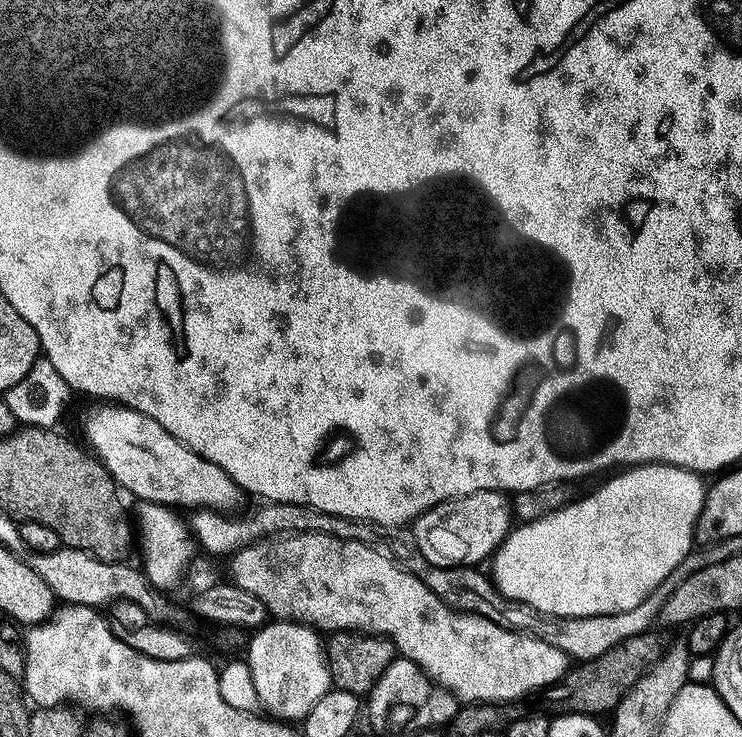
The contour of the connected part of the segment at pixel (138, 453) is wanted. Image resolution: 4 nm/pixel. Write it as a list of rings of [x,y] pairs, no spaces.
[[[100,402],[97,405],[97,408],[90,409],[84,416],[83,443],[91,449],[97,460],[103,462],[108,473],[116,479],[121,489],[126,490],[129,497],[137,496],[135,499],[140,502],[149,500],[155,504],[175,506],[180,510],[212,509],[227,513],[230,510],[228,508],[236,510],[241,507],[243,489],[234,482],[234,478],[230,478],[230,474],[226,474],[226,470],[222,470],[222,466],[199,456],[178,438],[174,438],[174,434],[158,426],[154,418],[138,410],[125,408],[115,402]]]

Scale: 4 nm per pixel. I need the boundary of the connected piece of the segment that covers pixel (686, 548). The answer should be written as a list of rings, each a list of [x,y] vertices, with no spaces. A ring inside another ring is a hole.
[[[641,464],[629,467],[621,472],[624,473],[621,476],[614,477],[613,480],[606,481],[597,492],[590,493],[585,500],[577,499],[546,518],[535,520],[529,524],[520,524],[511,529],[511,532],[501,542],[490,560],[490,564],[492,564],[490,579],[507,600],[517,600],[523,604],[529,604],[530,607],[536,608],[544,615],[557,618],[618,614],[622,610],[634,610],[634,606],[638,606],[638,602],[645,600],[687,558],[689,552],[693,551],[694,548],[696,519],[702,510],[702,502],[706,491],[705,481],[700,481],[703,479],[697,473],[686,468],[675,468],[672,464]]]

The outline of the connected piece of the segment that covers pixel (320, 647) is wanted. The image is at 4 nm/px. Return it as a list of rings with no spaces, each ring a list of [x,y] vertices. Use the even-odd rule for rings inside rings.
[[[276,620],[255,629],[246,644],[246,663],[259,705],[273,712],[270,714],[279,721],[303,721],[318,698],[322,698],[322,694],[333,687],[328,660],[324,657],[324,646],[325,641],[317,629],[298,624],[295,620]]]

